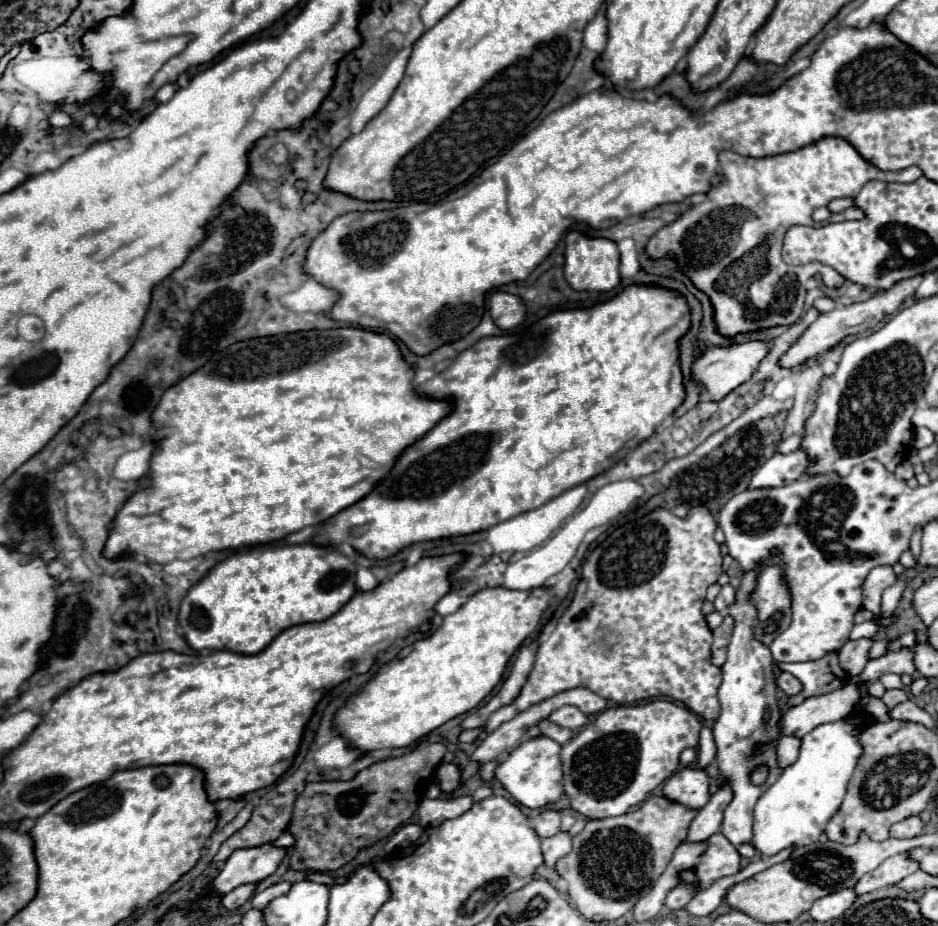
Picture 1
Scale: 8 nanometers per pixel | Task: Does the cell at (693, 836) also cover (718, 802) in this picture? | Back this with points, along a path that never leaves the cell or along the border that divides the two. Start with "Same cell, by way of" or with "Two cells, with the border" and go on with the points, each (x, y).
Same cell, by way of (701, 818)

